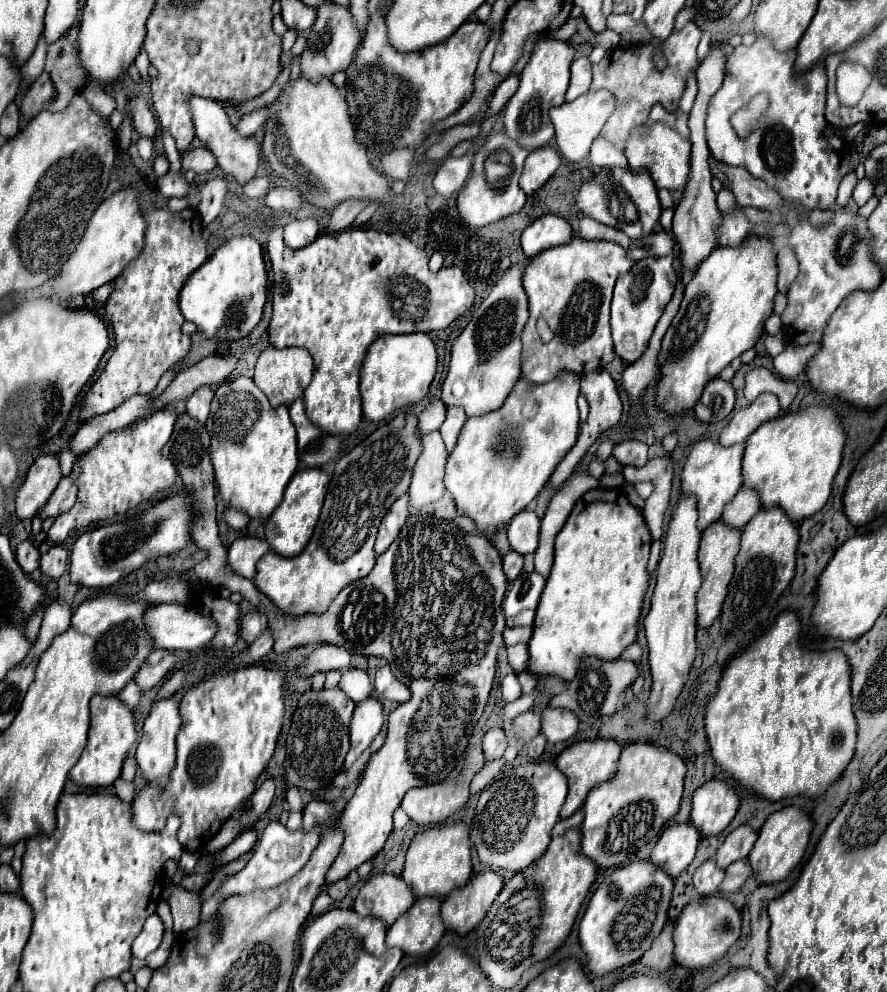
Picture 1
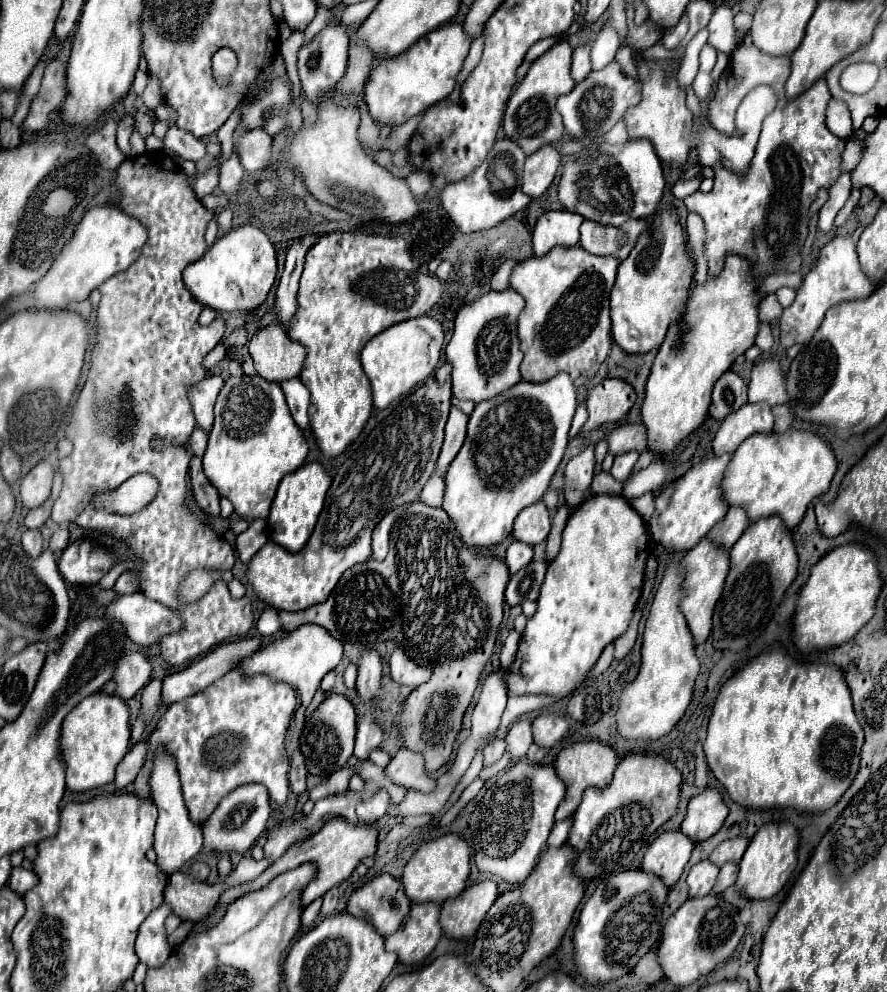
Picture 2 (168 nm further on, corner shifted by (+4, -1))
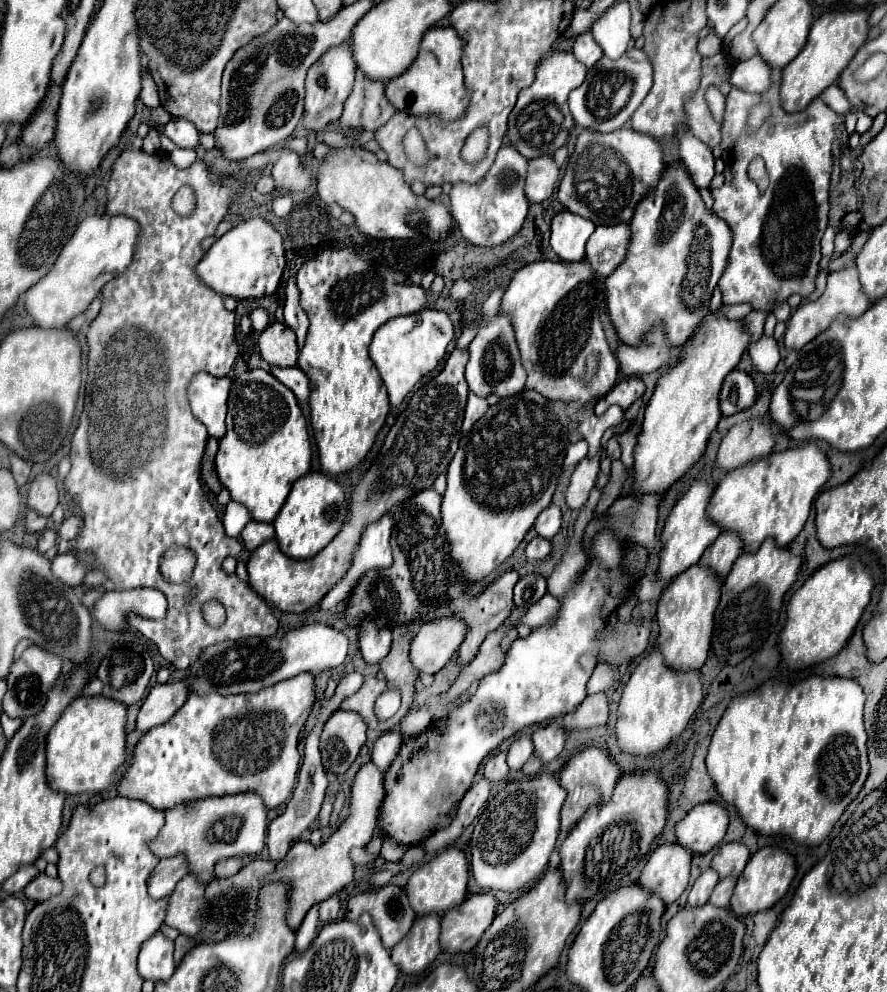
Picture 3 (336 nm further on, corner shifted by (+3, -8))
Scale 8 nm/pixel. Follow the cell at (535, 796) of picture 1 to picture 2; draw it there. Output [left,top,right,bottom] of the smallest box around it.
[469,760,565,886]

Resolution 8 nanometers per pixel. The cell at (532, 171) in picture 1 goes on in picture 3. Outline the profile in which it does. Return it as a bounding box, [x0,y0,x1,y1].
[526,155,558,203]

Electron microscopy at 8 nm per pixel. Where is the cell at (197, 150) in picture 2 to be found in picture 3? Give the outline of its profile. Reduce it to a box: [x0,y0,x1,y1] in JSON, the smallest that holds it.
[164,119,200,149]

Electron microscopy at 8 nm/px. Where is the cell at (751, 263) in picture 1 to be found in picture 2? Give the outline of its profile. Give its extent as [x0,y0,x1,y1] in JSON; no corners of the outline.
[641,256,761,456]

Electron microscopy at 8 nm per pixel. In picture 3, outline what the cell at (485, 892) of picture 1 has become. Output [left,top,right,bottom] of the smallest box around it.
[440,893,498,953]

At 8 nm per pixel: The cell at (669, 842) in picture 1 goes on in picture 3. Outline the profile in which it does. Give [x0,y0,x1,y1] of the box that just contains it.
[640,845,692,905]

